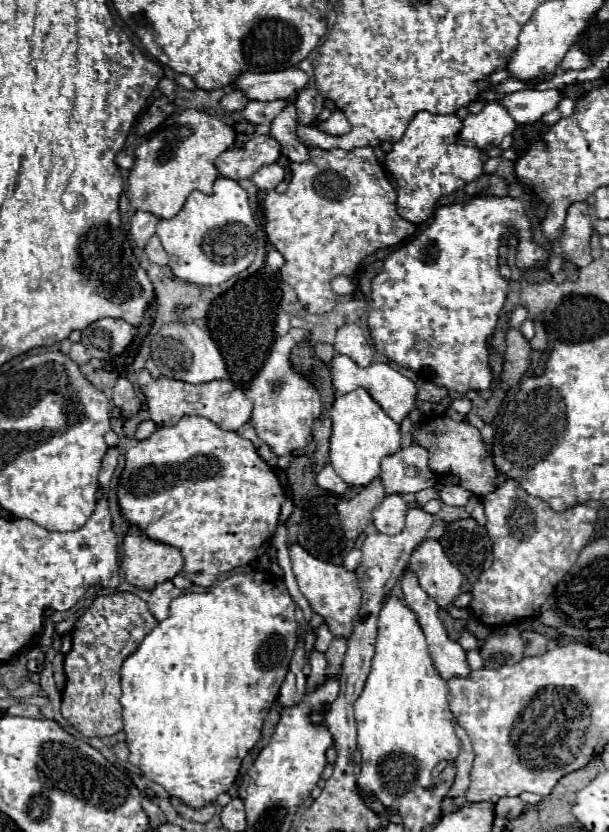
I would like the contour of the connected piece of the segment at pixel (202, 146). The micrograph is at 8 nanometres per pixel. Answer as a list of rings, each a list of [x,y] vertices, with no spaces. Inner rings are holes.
[[[186,109],[182,111],[182,115],[178,115],[176,123],[158,131],[152,139],[146,139],[144,143],[140,143],[134,151],[134,167],[130,169],[130,177],[128,177],[128,191],[126,197],[132,203],[132,207],[136,211],[148,211],[152,215],[156,215],[158,219],[172,219],[184,205],[186,197],[192,191],[202,191],[202,193],[212,193],[212,183],[218,179],[218,169],[214,167],[214,159],[224,151],[234,147],[234,139],[236,133],[230,125],[222,123],[218,117],[208,115],[204,111],[198,109]]]

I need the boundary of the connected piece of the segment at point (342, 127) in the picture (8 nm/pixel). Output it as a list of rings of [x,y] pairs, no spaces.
[[[338,109],[332,113],[332,117],[330,117],[328,121],[320,123],[318,127],[320,127],[322,131],[330,133],[330,135],[346,135],[346,133],[350,131],[350,123],[348,123],[346,115],[344,115],[342,111],[338,111]]]

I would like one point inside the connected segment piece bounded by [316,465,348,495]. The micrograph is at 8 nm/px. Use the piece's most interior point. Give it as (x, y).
(327, 479)

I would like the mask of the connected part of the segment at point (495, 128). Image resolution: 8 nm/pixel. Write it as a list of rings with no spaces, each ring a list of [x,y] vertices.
[[[488,103],[478,115],[468,113],[462,121],[458,143],[478,149],[500,145],[500,141],[514,131],[516,123],[500,103]]]

